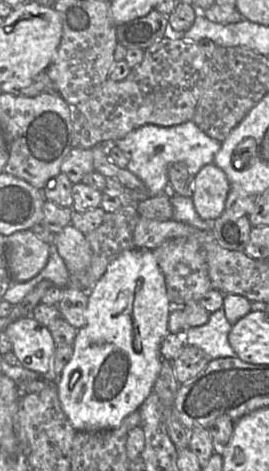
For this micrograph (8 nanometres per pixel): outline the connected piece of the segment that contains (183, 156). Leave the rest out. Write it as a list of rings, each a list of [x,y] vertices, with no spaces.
[[[189,120],[168,127],[147,124],[131,131],[122,139],[101,145],[114,145],[120,148],[128,159],[126,169],[143,181],[149,196],[157,196],[164,193],[168,186],[168,168],[171,164],[183,162],[189,173],[195,176],[202,167],[213,163],[222,142],[209,137],[193,120]]]

